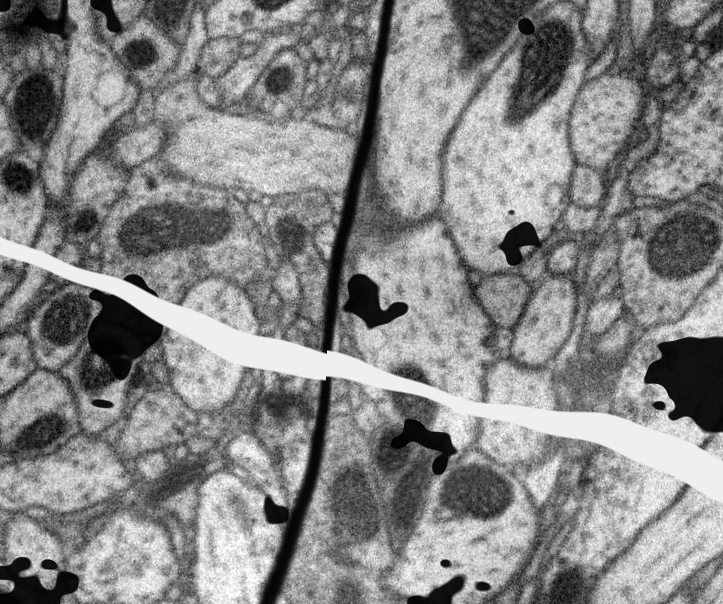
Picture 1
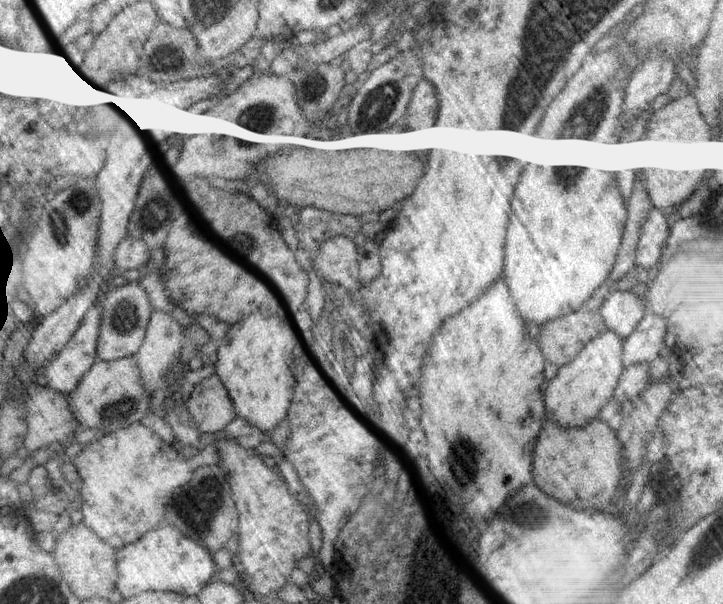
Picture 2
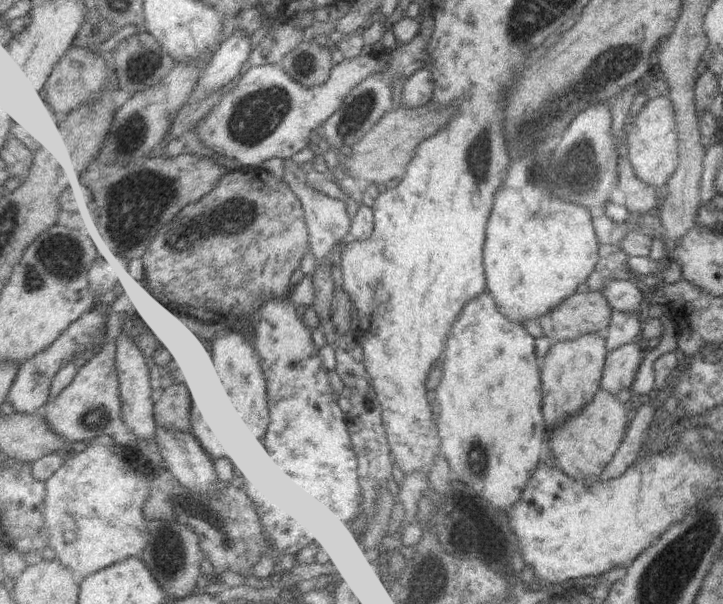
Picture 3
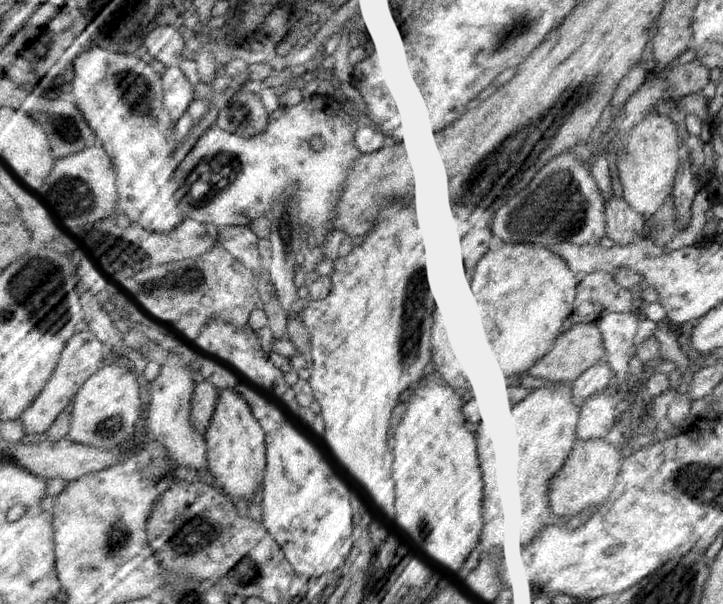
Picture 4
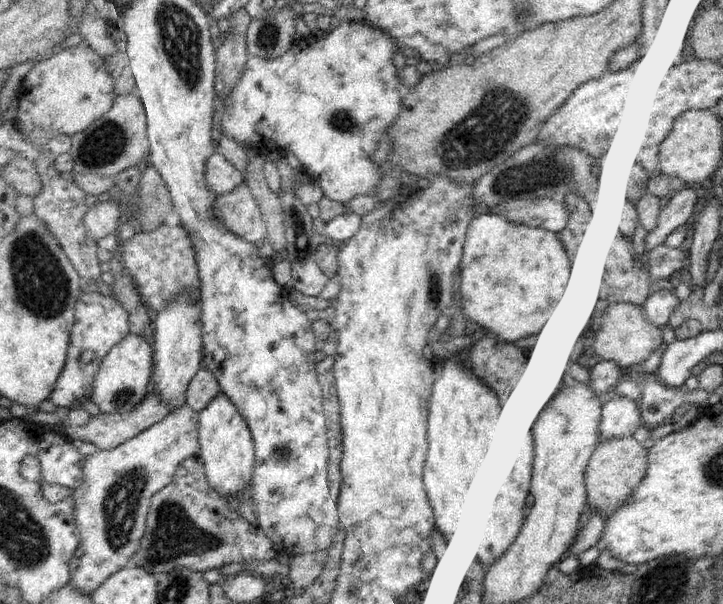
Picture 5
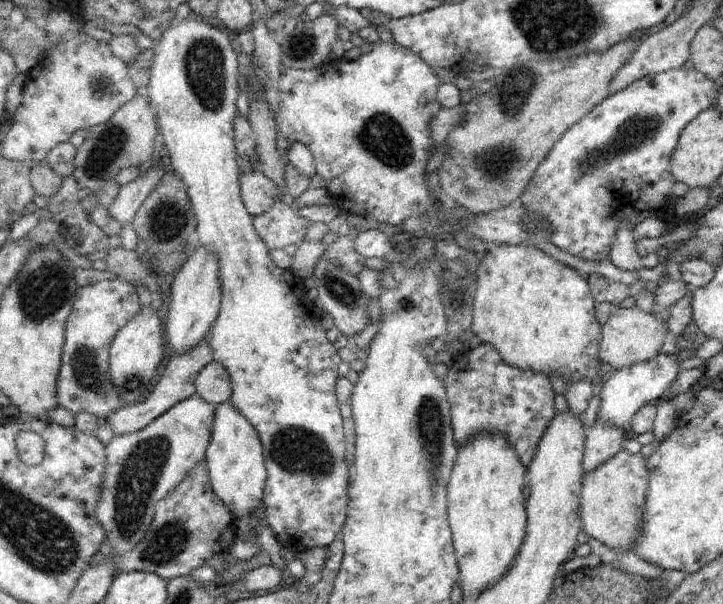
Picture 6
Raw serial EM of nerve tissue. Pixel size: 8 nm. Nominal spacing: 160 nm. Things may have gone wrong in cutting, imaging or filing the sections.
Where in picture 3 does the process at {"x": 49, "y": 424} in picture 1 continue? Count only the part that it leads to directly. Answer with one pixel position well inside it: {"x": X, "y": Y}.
{"x": 90, "y": 407}

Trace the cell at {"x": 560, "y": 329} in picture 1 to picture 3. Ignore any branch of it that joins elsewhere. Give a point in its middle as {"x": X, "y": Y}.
{"x": 573, "y": 370}

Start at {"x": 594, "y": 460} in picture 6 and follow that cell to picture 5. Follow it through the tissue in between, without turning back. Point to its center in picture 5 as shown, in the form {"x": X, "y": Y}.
{"x": 622, "y": 419}

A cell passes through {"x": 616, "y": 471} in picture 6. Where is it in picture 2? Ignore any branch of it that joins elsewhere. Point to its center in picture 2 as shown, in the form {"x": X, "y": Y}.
{"x": 583, "y": 467}

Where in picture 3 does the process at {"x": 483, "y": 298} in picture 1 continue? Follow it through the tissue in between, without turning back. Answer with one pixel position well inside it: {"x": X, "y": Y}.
{"x": 587, "y": 313}

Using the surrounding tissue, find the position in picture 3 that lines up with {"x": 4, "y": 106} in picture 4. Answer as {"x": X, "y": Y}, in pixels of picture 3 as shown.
{"x": 83, "y": 36}

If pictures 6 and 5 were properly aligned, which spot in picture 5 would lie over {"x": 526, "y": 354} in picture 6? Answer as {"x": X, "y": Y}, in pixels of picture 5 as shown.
{"x": 509, "y": 338}

